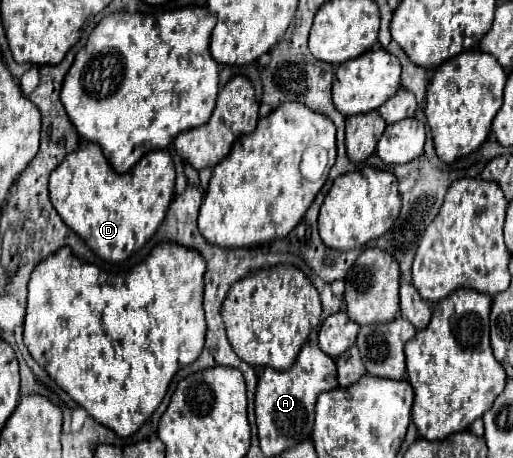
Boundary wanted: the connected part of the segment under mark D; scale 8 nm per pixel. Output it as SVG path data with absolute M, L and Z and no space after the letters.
M82 142L50 176L50 200L62 220L106 262L124 262L158 230L174 198L174 164L168 150L146 154L130 172L118 174L92 142Z

